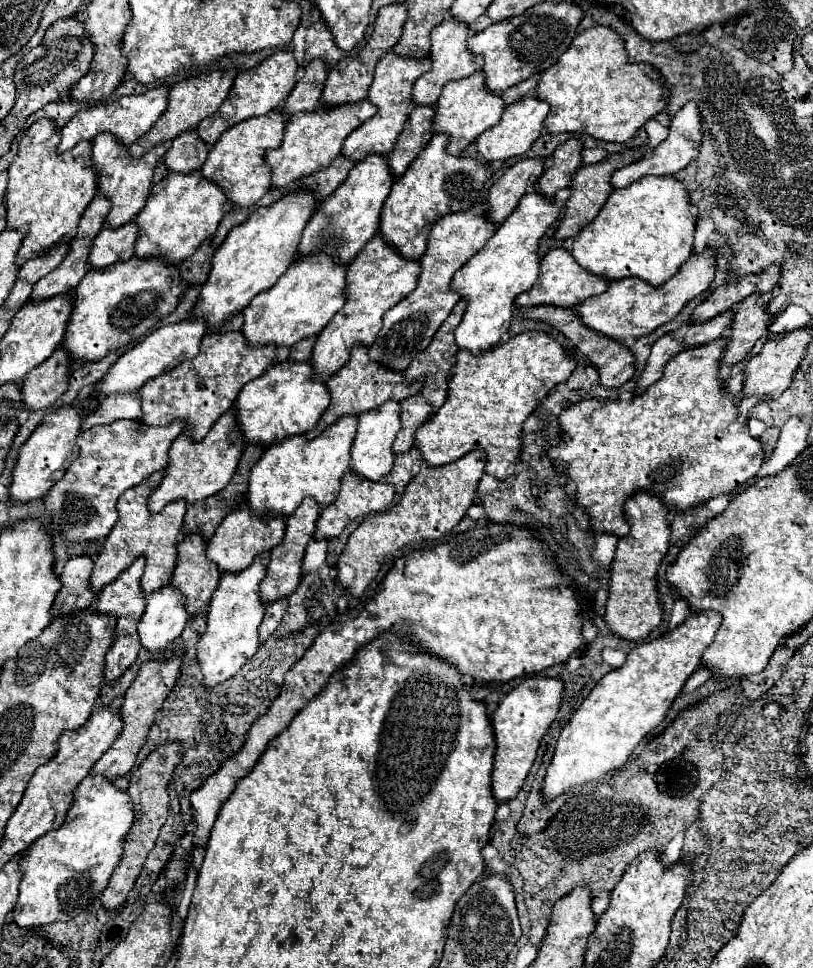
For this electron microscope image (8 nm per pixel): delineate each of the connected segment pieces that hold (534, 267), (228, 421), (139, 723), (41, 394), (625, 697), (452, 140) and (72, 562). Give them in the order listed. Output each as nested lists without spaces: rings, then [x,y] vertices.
[[[539,191],[527,193],[517,209],[497,227],[495,235],[477,251],[453,277],[453,291],[459,291],[467,299],[467,311],[461,325],[455,329],[455,341],[459,347],[481,355],[495,347],[503,333],[509,331],[513,317],[515,297],[527,291],[539,277],[539,241],[547,229],[557,221],[559,207],[553,199],[545,199]]]
[[[229,409],[219,417],[219,421],[211,427],[211,431],[197,443],[193,441],[193,429],[185,427],[183,433],[173,441],[171,451],[169,451],[169,465],[167,465],[167,475],[157,487],[157,491],[149,497],[149,509],[153,513],[161,511],[167,503],[175,499],[185,499],[187,503],[195,503],[199,499],[207,499],[221,491],[233,477],[235,467],[241,459],[243,453],[243,439],[231,437],[231,433],[237,431],[237,419],[235,411]]]
[[[177,647],[169,659],[165,659],[165,661],[149,661],[149,663],[141,665],[141,669],[137,673],[137,679],[127,689],[123,705],[121,705],[123,731],[115,739],[115,743],[109,747],[109,751],[97,761],[97,765],[93,767],[91,773],[95,773],[95,775],[103,773],[109,779],[115,779],[115,777],[127,775],[131,771],[131,767],[135,765],[137,753],[145,745],[145,739],[147,739],[147,735],[149,735],[149,731],[151,731],[151,727],[155,723],[155,713],[163,707],[163,701],[169,697],[169,693],[173,691],[173,687],[177,683],[177,677],[181,673],[181,665],[183,665],[183,655],[185,655],[185,649]]]
[[[57,347],[53,355],[41,363],[39,367],[31,369],[23,379],[23,401],[25,407],[47,409],[59,399],[69,385],[71,373],[71,357],[65,353],[63,347]]]
[[[699,611],[679,627],[635,647],[619,669],[607,673],[563,727],[553,761],[547,769],[543,797],[551,801],[569,787],[595,783],[615,767],[625,765],[635,745],[667,715],[685,681],[701,665],[701,655],[721,625],[717,611]]]
[[[477,71],[465,79],[449,81],[443,87],[441,97],[437,101],[437,115],[433,121],[433,133],[447,133],[449,135],[449,145],[447,145],[449,153],[461,155],[463,149],[469,143],[473,143],[483,131],[487,131],[499,123],[499,119],[505,111],[505,103],[499,95],[491,93],[485,87],[487,85],[485,85],[485,73],[483,71]]]
[[[89,555],[71,557],[61,573],[63,589],[57,593],[53,605],[53,617],[73,613],[77,609],[87,609],[95,599],[95,591],[91,589],[91,571],[93,559]]]

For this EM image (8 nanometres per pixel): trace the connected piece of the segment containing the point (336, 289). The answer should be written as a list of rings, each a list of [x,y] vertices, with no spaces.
[[[315,251],[313,255],[295,261],[271,289],[255,295],[249,307],[243,309],[245,325],[241,333],[253,347],[267,343],[291,347],[297,341],[319,333],[345,303],[345,275],[347,265],[337,263],[325,251]]]

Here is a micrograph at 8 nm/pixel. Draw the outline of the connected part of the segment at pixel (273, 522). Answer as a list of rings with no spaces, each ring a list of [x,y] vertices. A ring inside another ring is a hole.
[[[241,503],[217,527],[215,535],[211,537],[211,541],[207,545],[207,557],[213,563],[219,565],[219,571],[221,573],[235,573],[235,571],[241,571],[241,569],[249,567],[249,563],[253,563],[253,559],[257,555],[265,555],[277,543],[281,543],[283,533],[285,533],[285,519],[281,519],[281,515],[253,517],[249,505],[247,503]]]

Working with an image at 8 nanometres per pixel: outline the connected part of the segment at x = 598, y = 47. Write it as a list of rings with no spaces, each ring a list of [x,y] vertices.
[[[597,25],[579,33],[569,49],[557,59],[557,63],[541,73],[541,81],[537,87],[537,97],[551,105],[551,111],[545,119],[545,127],[549,133],[587,133],[595,139],[617,143],[629,141],[639,127],[643,127],[649,119],[663,111],[663,95],[665,79],[659,75],[659,71],[649,63],[629,63],[623,39],[617,31],[605,25]]]

